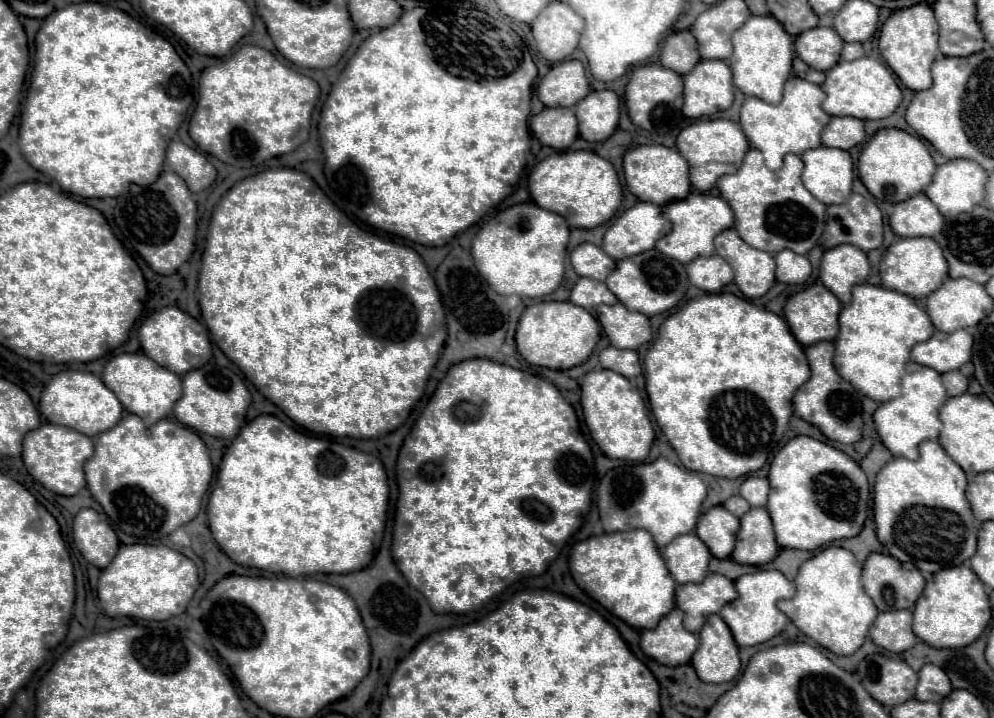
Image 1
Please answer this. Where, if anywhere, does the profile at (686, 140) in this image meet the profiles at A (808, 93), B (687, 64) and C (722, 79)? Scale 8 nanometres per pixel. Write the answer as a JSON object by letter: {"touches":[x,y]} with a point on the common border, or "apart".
{"A":{"touches":[744,134]},"B":"apart","C":{"touches":[705,117]}}

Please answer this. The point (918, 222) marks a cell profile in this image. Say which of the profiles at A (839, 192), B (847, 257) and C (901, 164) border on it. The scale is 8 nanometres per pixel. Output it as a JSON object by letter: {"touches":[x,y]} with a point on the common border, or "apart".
{"A":"apart","B":"apart","C":{"touches":[909,197]}}

